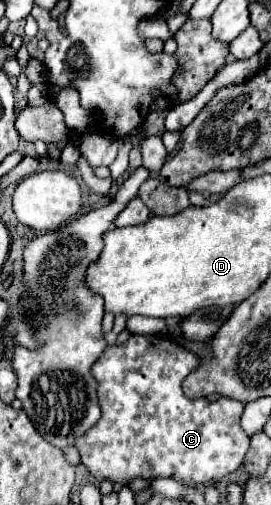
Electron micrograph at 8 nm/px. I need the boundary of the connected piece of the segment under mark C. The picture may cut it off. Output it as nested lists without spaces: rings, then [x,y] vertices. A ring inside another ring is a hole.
[[[131,335],[121,347],[105,349],[101,353],[91,367],[97,381],[101,419],[83,437],[79,437],[79,441],[75,441],[81,463],[97,481],[129,483],[135,477],[171,477],[187,487],[199,487],[219,481],[243,465],[243,457],[251,441],[239,425],[245,405],[231,397],[219,397],[219,401],[209,401],[207,397],[185,397],[181,383],[197,367],[199,357],[195,353],[183,349],[179,343],[159,339],[155,335]]]

